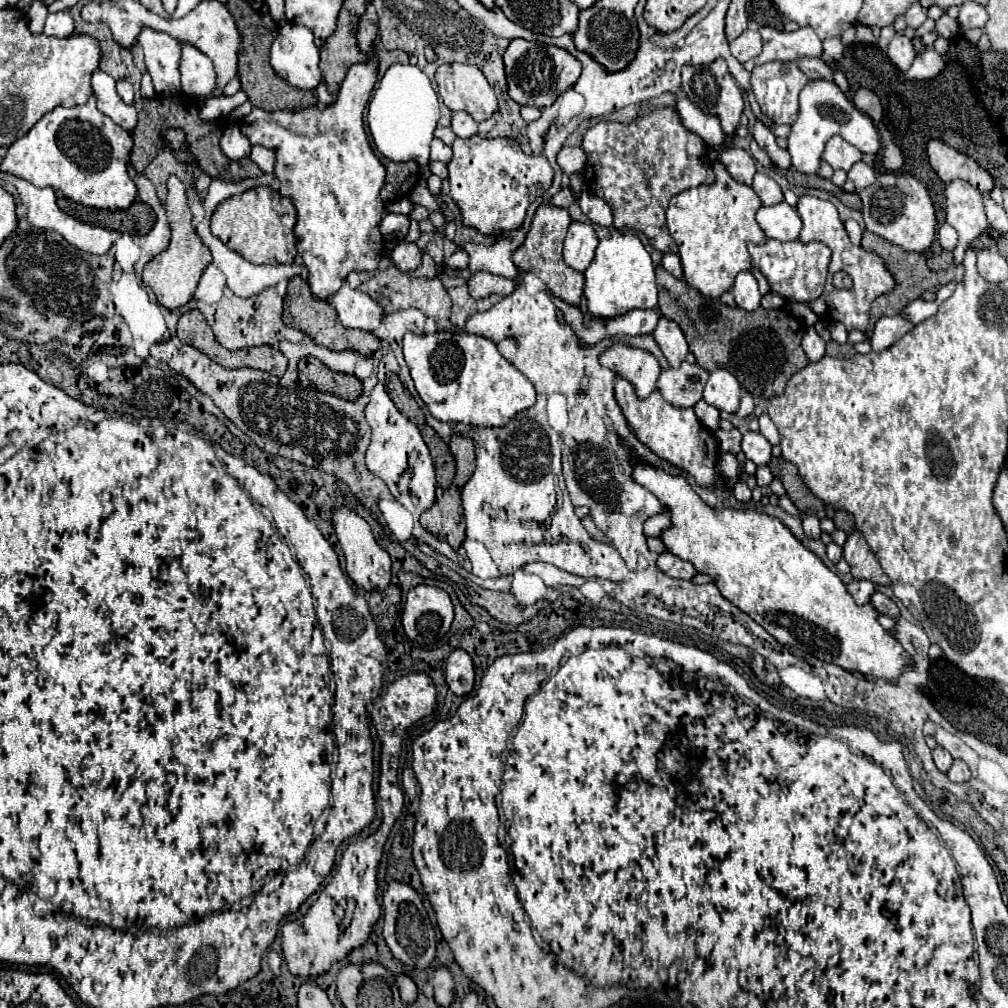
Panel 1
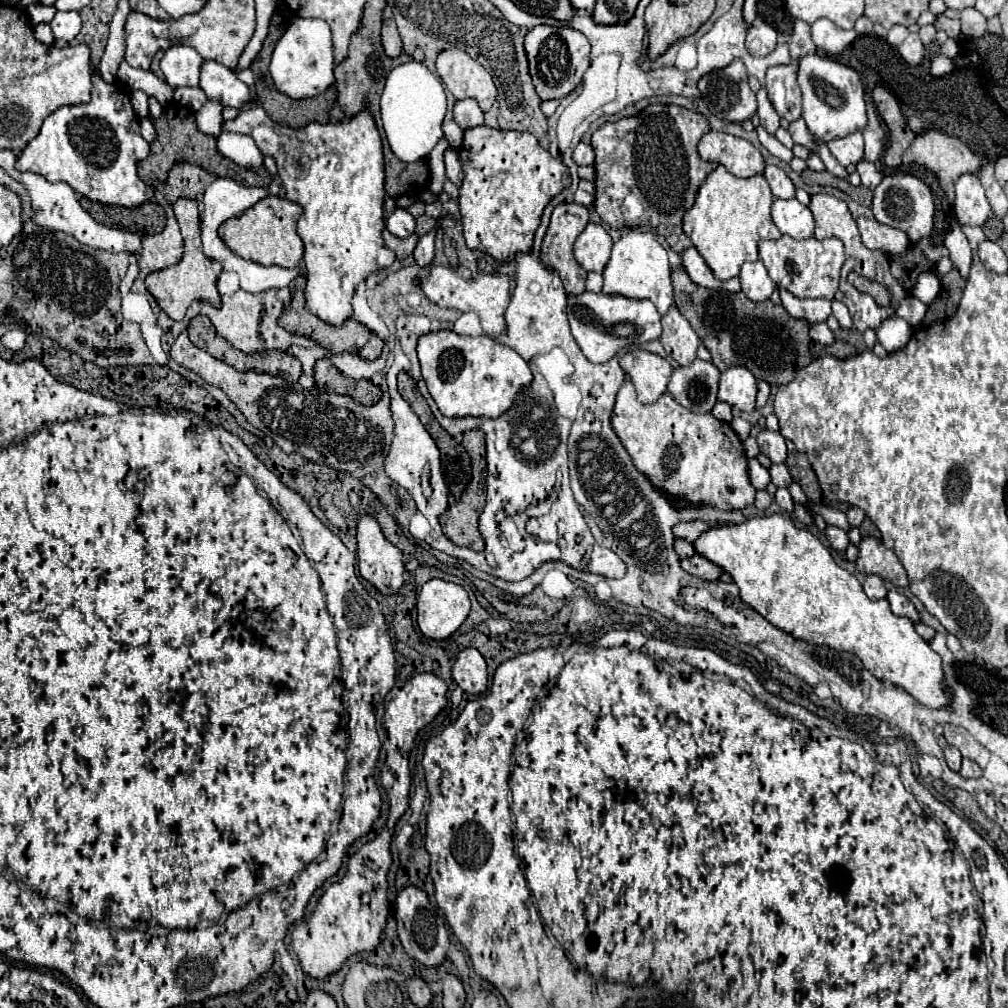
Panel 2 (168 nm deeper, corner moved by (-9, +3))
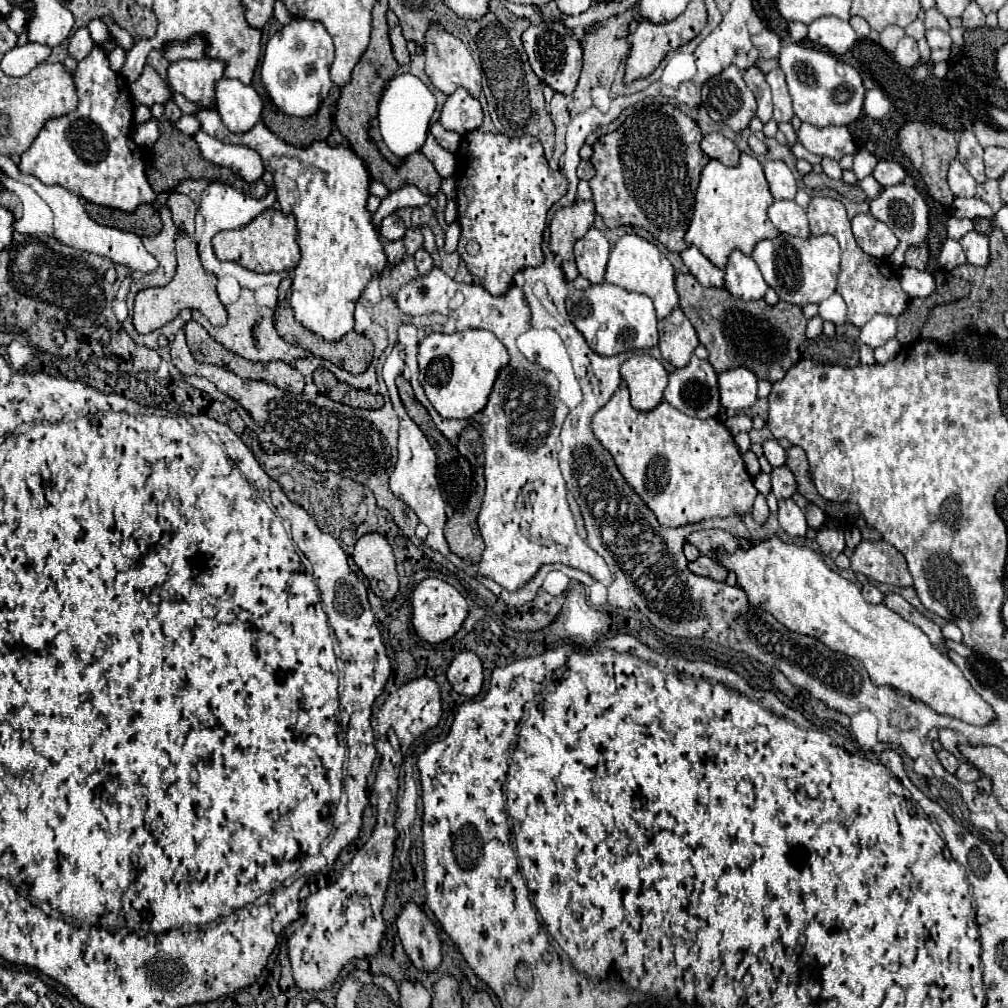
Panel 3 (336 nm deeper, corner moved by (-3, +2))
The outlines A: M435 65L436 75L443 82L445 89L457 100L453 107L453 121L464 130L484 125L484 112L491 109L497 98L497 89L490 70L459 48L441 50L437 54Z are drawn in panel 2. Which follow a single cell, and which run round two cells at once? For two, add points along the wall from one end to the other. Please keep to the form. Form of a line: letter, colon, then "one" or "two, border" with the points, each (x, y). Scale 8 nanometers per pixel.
A: two, border (457, 100), (471, 97), (483, 112)

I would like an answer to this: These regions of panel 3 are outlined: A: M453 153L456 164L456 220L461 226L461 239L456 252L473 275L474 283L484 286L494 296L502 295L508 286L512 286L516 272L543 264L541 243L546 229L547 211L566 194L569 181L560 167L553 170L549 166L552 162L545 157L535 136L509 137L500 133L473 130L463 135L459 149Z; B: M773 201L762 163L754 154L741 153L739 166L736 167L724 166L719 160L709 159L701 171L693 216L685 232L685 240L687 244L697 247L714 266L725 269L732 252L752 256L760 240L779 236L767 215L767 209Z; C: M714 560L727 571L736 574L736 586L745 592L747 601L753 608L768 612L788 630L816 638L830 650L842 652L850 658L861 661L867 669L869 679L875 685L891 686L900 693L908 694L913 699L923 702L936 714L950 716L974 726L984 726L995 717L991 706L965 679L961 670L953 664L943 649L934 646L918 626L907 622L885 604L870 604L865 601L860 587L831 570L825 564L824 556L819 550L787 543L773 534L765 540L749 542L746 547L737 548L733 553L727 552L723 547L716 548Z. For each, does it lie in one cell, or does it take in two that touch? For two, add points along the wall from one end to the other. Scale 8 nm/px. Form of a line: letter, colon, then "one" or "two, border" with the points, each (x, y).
A: one
B: one
C: one

